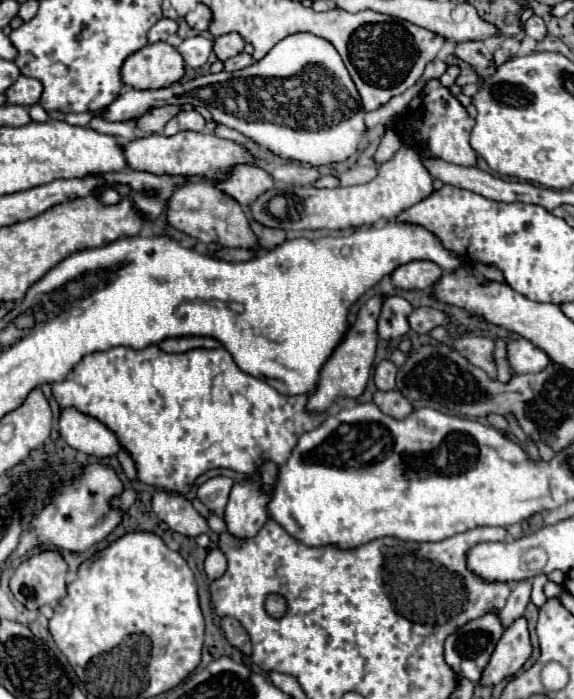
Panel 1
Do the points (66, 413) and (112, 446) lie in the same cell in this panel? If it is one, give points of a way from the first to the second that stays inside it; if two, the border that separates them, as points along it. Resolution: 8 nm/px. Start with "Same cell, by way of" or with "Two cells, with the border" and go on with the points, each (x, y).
Same cell, by way of (97, 444)

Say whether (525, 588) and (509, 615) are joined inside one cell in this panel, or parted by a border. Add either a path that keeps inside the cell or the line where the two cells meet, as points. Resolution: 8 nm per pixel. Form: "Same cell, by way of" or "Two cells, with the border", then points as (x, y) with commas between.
Same cell, by way of (515, 611)

